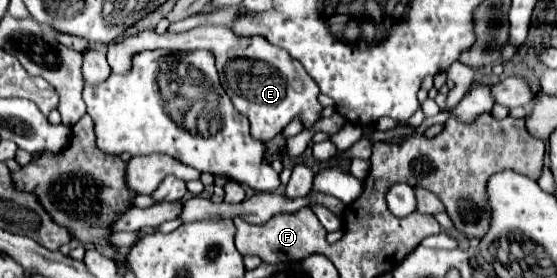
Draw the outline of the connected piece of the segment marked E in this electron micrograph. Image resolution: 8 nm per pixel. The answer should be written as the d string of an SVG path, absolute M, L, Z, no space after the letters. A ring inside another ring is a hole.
M203 25L195 27L187 33L155 33L143 31L133 37L113 41L107 49L107 61L113 73L127 73L131 69L129 55L145 51L145 49L167 49L167 51L193 51L193 49L209 49L215 53L217 71L221 77L221 85L229 99L233 101L235 109L243 113L251 123L253 139L271 141L279 135L295 117L301 117L303 127L309 129L321 117L321 105L317 101L319 87L317 83L305 73L299 61L291 59L289 53L271 45L263 37L239 37L229 27L215 27Z

